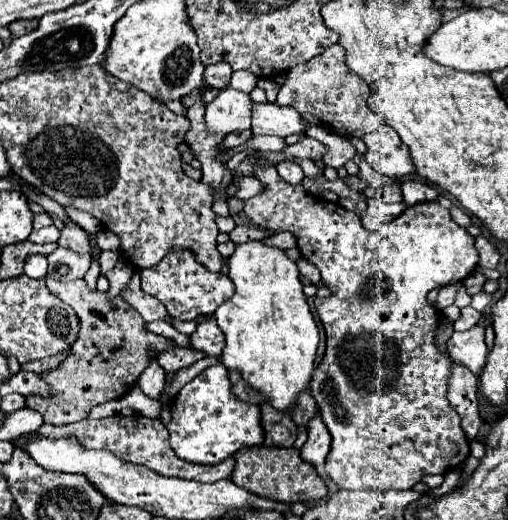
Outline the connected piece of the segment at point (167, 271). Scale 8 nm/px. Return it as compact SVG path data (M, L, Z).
M187 251L171 253L171 257L165 257L159 265L145 269L141 273L141 289L157 297L167 307L171 317L183 321L195 319L199 315L211 315L223 301L233 295L233 283L225 273L209 273Z

